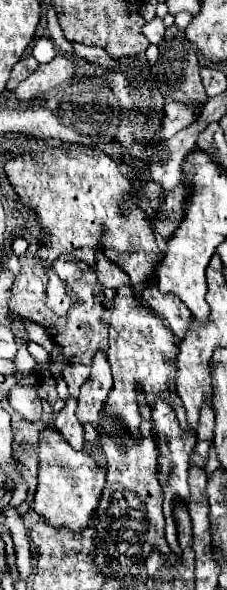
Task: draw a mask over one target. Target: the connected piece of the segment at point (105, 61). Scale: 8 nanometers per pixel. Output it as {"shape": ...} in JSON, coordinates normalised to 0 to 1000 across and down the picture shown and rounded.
{"shape":[[[313,73],[313,76],[335,93],[388,100],[388,103],[419,110],[458,114],[458,120],[511,120],[520,117],[520,103],[489,98],[458,83],[379,78],[361,73]]]}

